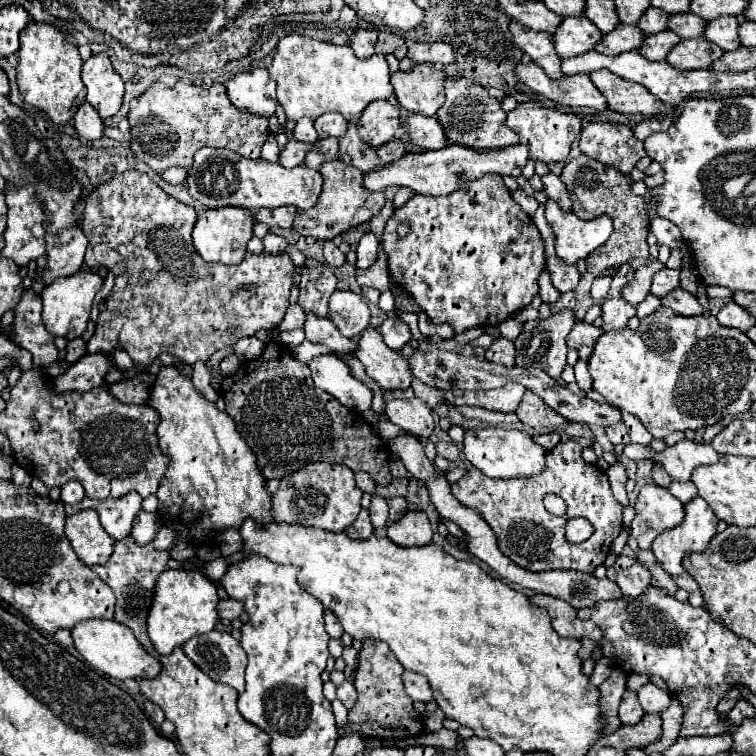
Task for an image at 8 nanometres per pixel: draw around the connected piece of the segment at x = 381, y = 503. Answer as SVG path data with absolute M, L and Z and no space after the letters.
M373 494L373 498L371 498L371 506L369 506L369 512L371 512L373 528L377 530L379 536L385 536L383 532L387 530L387 520L389 520L389 508L387 508L385 498Z

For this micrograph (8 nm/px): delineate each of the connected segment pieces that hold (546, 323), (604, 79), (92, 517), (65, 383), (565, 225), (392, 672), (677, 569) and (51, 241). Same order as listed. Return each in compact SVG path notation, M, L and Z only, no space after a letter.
M565 308L561 312L551 314L545 320L529 320L523 326L523 332L515 338L515 350L517 350L517 366L541 366L551 378L559 378L563 368L565 368L565 358L567 358L567 336L573 330L577 322L577 316L571 308Z
M609 70L591 72L589 78L597 86L597 90L607 98L609 110L621 114L643 114L643 116L671 114L673 110L673 106L667 106L661 100L657 100L645 86L613 76Z
M79 510L67 516L65 534L77 556L89 566L105 564L113 552L115 542L101 528L97 510Z
M107 352L85 354L81 360L71 364L71 368L63 376L55 378L53 388L57 388L57 392L65 392L65 390L87 392L91 388L105 384L105 376L109 368L115 368L111 354Z
M547 200L545 218L555 234L557 256L563 258L567 264L587 258L611 236L613 230L613 222L609 216L581 220L571 210L561 210L555 200Z
M363 642L363 650L359 652L359 668L355 672L359 698L357 698L355 708L349 710L347 732L357 732L361 736L371 736L371 738L381 738L381 740L401 740L401 738L423 732L421 716L415 712L413 700L405 694L405 686L401 678L403 672L405 668L401 666L401 662L397 662L397 658L393 658L393 652L389 650L389 646L385 646L383 642Z
M701 496L693 498L691 502L685 504L685 520L683 520L679 526L661 532L661 534L655 538L651 550L655 552L657 562L659 562L659 564L663 566L663 569L671 576L683 574L685 572L683 568L683 556L689 554L689 552L701 552L701 550L705 550L705 548L709 546L711 538L717 534L717 522L719 522L719 518L717 518L715 512L707 506L707 502L705 502Z
M79 226L63 228L59 230L59 234L47 234L45 242L47 242L47 256L49 256L49 262L41 272L45 284L53 282L55 278L71 276L81 270L83 254L89 240Z

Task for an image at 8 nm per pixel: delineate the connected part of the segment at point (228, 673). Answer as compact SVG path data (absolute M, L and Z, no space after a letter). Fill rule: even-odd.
M211 630L207 634L193 636L183 644L183 652L213 680L233 686L239 694L245 690L245 666L247 654L241 642L229 632Z

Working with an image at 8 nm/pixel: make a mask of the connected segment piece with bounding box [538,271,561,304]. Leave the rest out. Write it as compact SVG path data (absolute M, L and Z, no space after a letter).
M544 271L539 279L539 294L541 296L543 303L550 303L553 304L553 302L557 301L559 296L561 295L559 291L552 285L550 280L550 274L547 271Z

